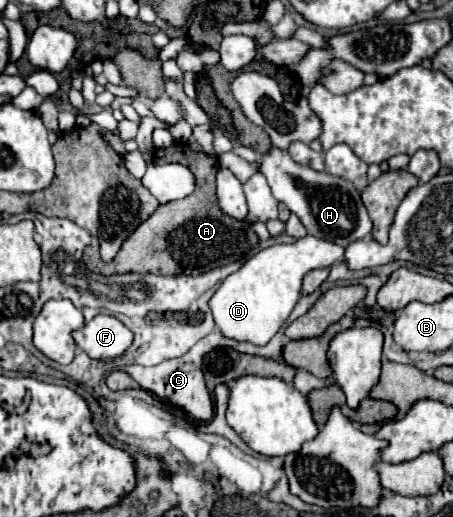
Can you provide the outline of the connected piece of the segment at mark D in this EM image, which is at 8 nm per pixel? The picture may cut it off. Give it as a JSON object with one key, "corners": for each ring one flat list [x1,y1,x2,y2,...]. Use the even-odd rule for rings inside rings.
{"corners":[[314,236,300,238,294,244,272,244,260,250,236,272,232,272,210,298,216,326,226,338,248,340,258,346,268,344,300,300,302,278,306,276,306,272,326,268,342,256,342,246,336,246,334,242,324,242]]}

